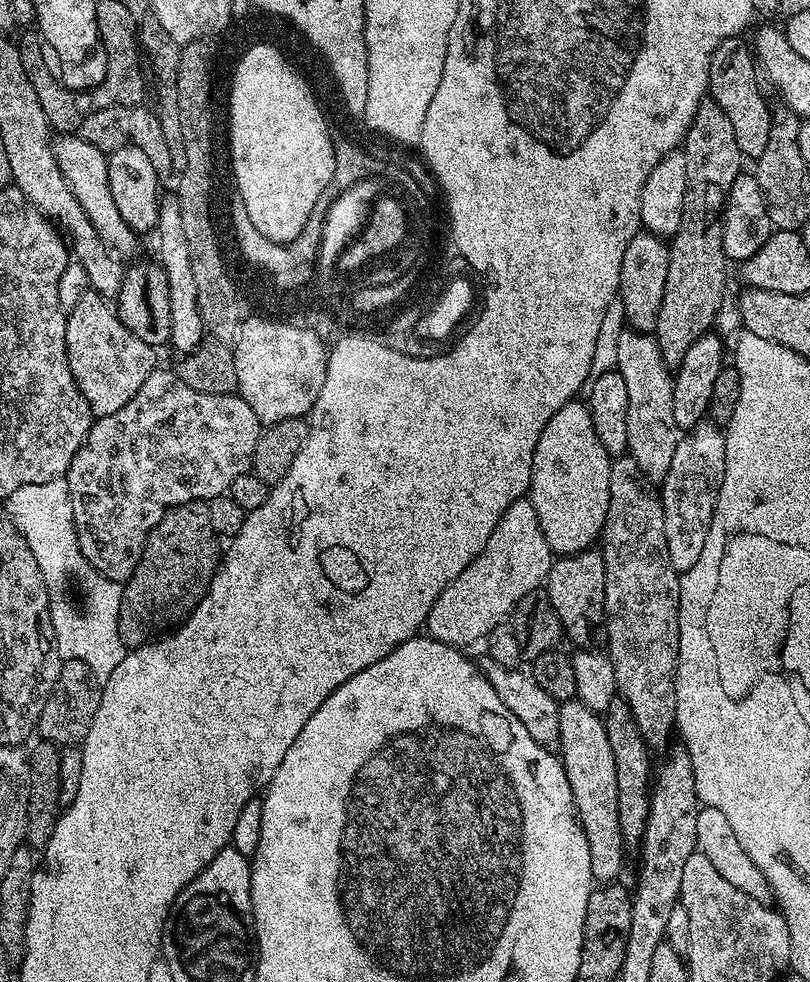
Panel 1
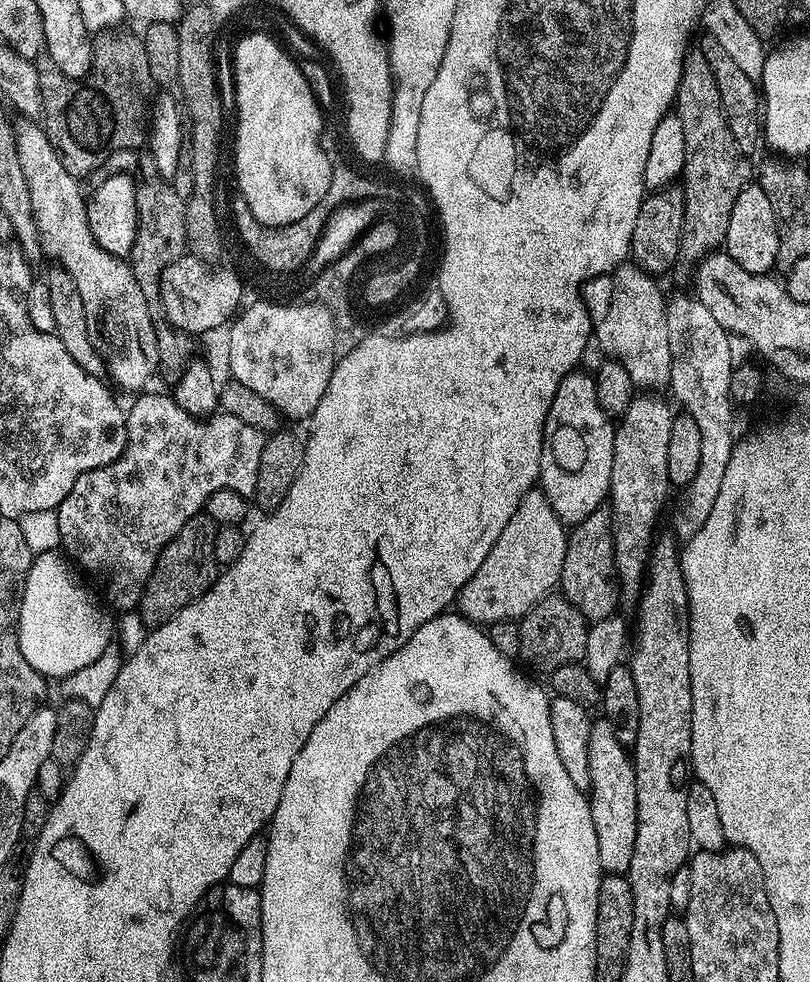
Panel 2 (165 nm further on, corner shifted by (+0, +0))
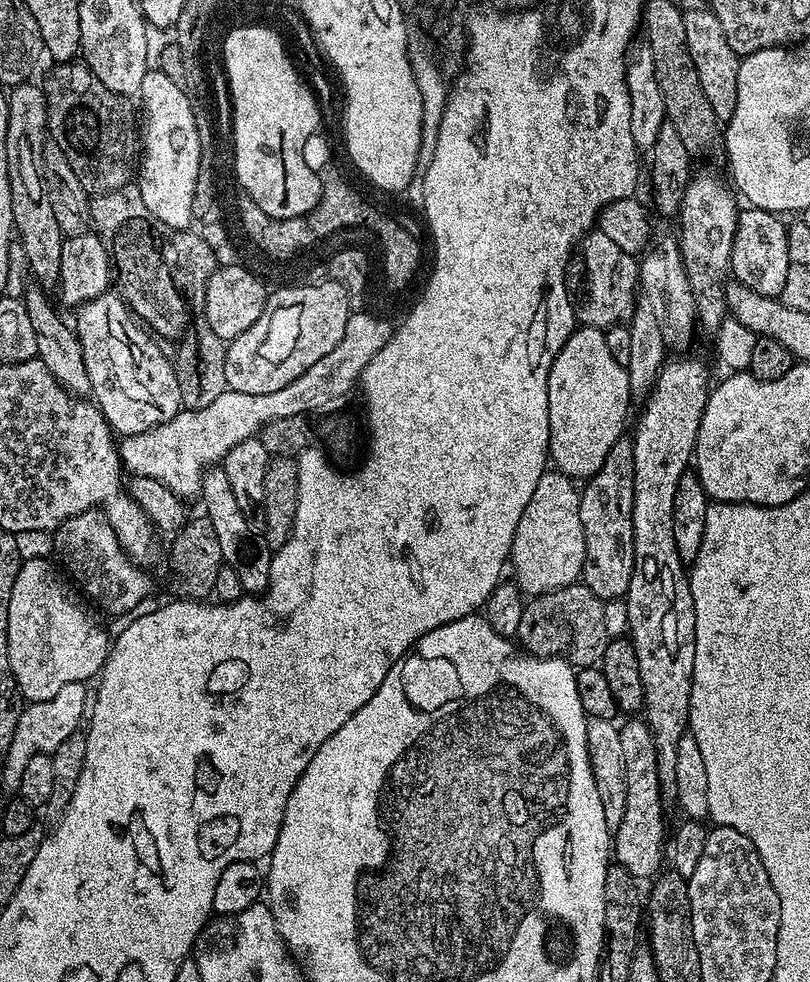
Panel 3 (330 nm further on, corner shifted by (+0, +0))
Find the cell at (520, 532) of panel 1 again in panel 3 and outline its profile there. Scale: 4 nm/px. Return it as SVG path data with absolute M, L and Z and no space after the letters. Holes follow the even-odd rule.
M546 470L542 478L538 478L538 487L530 502L526 502L522 518L518 518L510 564L516 567L516 587L529 597L565 588L581 579L586 558L586 538L582 534L580 493L581 489L573 477L565 476L559 470Z

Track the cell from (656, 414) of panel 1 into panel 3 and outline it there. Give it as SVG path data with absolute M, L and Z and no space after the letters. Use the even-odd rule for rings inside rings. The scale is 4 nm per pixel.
M593 230L584 237L584 272L588 275L588 293L584 296L584 305L579 305L578 320L581 325L599 328L611 328L614 324L631 321L632 311L638 303L638 281L640 265L637 257L626 254L626 250L606 238L598 230Z

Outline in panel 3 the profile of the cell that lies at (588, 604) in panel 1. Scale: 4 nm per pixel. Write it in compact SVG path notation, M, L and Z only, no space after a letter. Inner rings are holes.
M621 438L610 446L610 454L606 454L606 462L594 475L588 477L580 493L580 517L582 518L582 534L586 538L586 558L582 582L598 598L618 600L627 597L630 586L630 574L634 574L634 446L632 440Z

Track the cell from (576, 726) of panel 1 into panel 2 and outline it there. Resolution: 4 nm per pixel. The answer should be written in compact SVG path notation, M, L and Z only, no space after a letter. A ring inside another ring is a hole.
M593 719L588 743L588 757L590 758L590 786L587 798L590 814L594 818L594 834L598 834L600 867L608 874L624 874L630 866L630 858L634 858L634 838L638 830L638 790L629 749L622 742L618 742L614 726L610 726L608 720Z

